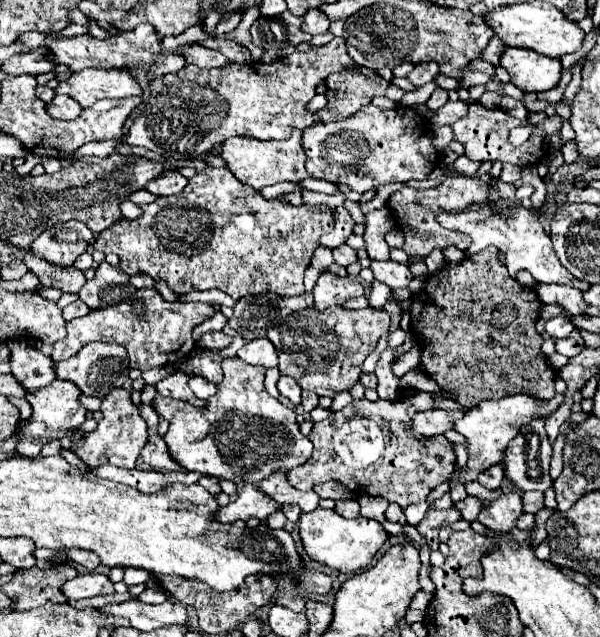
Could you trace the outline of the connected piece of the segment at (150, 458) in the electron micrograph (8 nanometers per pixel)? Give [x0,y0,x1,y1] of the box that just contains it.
[140,406,182,472]

